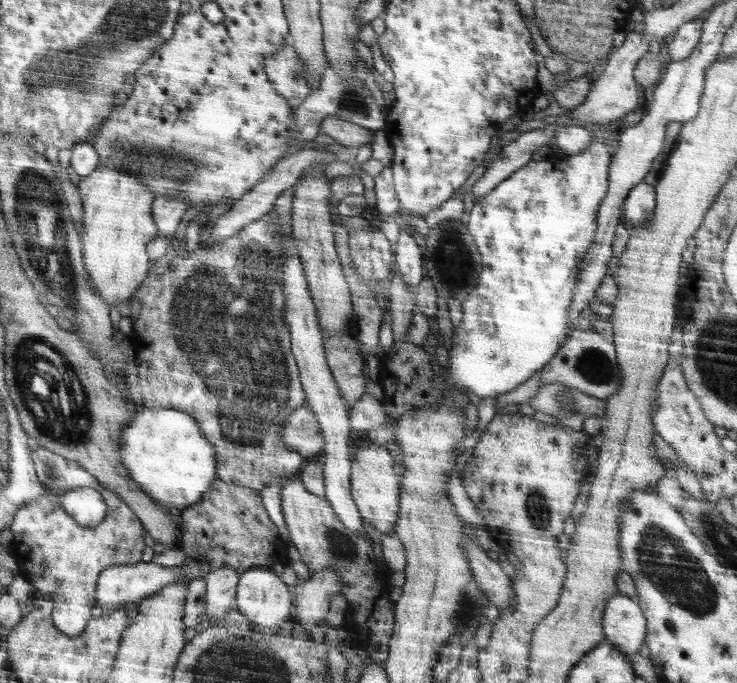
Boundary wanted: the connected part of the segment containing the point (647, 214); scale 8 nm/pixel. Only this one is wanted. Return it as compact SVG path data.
M640 182L630 190L624 200L621 212L623 222L631 227L644 225L644 222L653 218L654 208L657 208L657 194L654 194L654 186Z

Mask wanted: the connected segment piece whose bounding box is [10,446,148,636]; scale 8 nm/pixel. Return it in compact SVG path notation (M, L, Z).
M48 448L34 452L42 482L55 492L92 487L99 490L109 504L109 513L100 526L84 526L71 515L61 498L52 493L44 495L18 511L11 531L14 534L14 562L35 586L40 601L52 601L57 627L70 636L82 634L94 617L98 603L97 588L102 572L114 565L133 565L142 562L146 544L145 523L116 490L106 488L79 462L56 454Z

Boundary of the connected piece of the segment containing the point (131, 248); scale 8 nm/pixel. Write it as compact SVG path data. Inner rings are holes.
M101 164L94 174L82 178L79 188L86 211L84 221L86 233L82 237L85 261L98 296L104 298L114 308L118 303L132 302L136 290L152 277L150 268L154 261L149 253L149 245L160 236L153 213L157 196L152 192L151 184L140 182L128 170L124 170L122 166L114 166L114 164Z

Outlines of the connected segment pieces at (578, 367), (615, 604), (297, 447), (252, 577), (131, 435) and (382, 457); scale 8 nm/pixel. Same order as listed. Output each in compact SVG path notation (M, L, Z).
M572 331L562 348L541 370L541 386L560 383L599 399L609 400L622 385L622 370L617 362L616 344L594 331Z
M618 594L605 606L605 641L624 654L638 654L645 642L647 620L635 598Z
M302 406L287 417L281 430L282 441L302 456L310 457L323 450L325 436L315 414Z
M252 567L241 574L236 604L236 608L252 622L255 622L259 628L264 629L266 634L274 634L278 632L279 626L284 620L291 616L292 598L288 594L286 584L282 580L278 580L278 576L272 572L272 568Z
M146 408L130 423L123 434L125 465L130 469L131 477L138 482L152 498L166 508L175 506L181 510L202 502L205 494L219 477L219 458L217 447L205 434L194 415L176 408Z
M364 444L354 449L351 459L351 495L360 516L382 533L395 532L399 520L398 496L400 484L394 474L394 460L391 452L377 445Z

